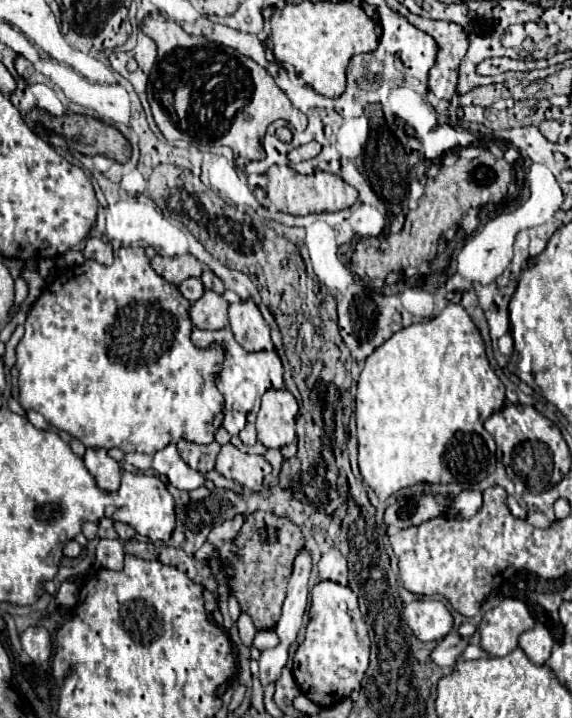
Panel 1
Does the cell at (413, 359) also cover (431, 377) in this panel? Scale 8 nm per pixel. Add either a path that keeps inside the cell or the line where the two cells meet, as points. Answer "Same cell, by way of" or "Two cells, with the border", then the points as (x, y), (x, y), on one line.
Same cell, by way of (425, 365)

